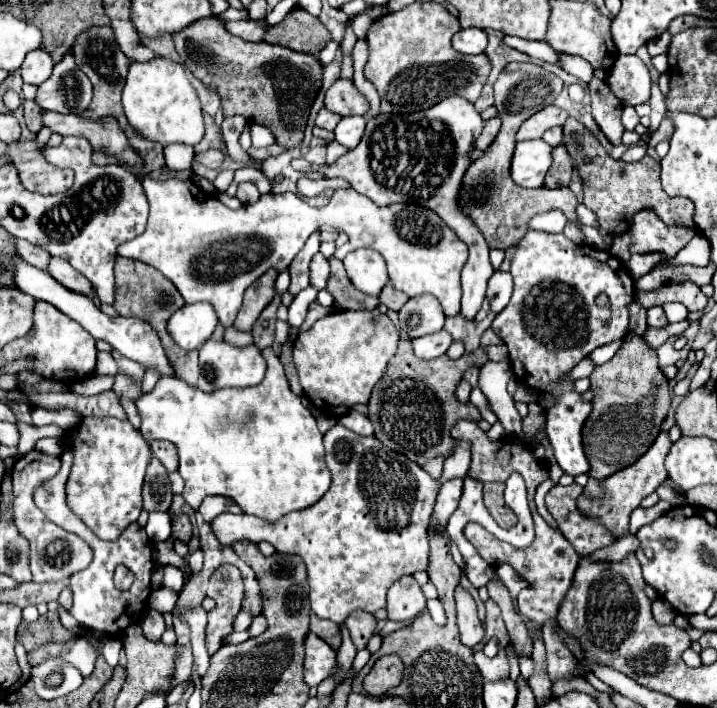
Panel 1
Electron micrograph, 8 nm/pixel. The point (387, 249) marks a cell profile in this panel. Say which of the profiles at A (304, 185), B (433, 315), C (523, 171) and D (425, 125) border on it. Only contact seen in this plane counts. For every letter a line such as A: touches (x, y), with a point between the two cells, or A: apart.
A: touches (341, 189)
B: touches (436, 300)
C: apart
D: touches (439, 217)

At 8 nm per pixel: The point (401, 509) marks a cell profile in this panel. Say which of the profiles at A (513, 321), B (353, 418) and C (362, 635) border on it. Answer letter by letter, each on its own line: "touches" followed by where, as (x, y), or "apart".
A: apart
B: touches (353, 431)
C: touches (355, 610)

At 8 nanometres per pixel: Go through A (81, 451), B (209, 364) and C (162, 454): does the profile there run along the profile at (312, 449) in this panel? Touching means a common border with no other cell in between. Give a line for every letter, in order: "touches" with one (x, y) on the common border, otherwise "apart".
A: touches (143, 436)
B: touches (239, 386)
C: touches (172, 446)

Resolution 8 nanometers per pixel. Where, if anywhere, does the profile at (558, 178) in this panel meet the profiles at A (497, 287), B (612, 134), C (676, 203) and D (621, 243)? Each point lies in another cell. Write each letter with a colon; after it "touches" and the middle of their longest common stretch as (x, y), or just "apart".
A: apart
B: apart
C: touches (568, 155)
D: apart

